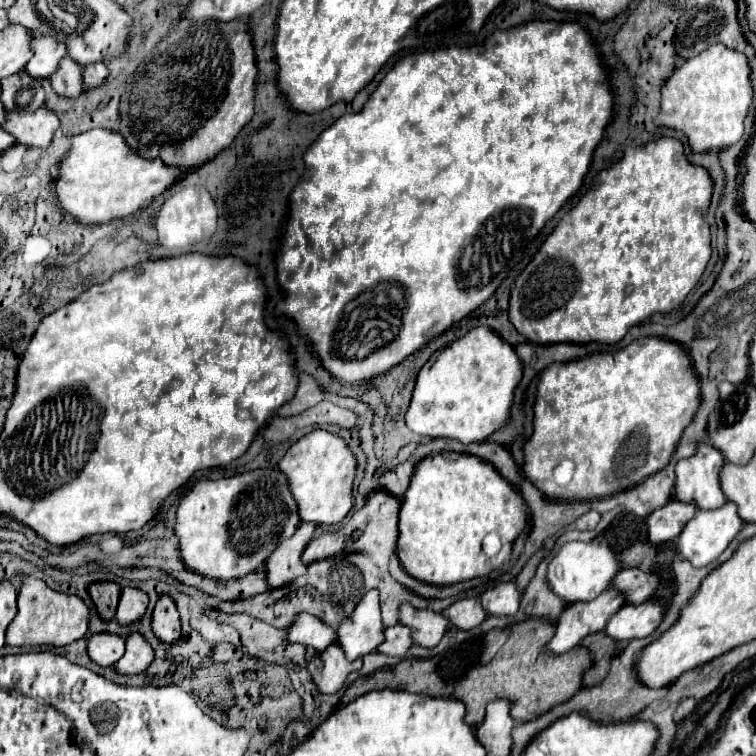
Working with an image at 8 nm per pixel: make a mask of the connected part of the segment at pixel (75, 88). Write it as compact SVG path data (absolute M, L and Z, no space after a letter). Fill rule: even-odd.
M64 58L60 64L60 72L50 78L50 84L58 96L64 98L80 98L84 92L84 82L82 82L82 66L76 64L72 58Z

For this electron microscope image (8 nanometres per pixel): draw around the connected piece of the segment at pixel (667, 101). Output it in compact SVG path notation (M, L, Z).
M724 44L710 46L698 56L684 60L662 88L662 116L656 120L658 126L684 132L694 152L720 152L736 144L744 134L744 120L754 98L750 74L748 58Z

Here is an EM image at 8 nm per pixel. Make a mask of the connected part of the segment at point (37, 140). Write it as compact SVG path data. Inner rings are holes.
M38 108L36 112L12 112L6 114L6 128L16 138L18 144L48 148L52 144L54 132L60 120L48 108Z

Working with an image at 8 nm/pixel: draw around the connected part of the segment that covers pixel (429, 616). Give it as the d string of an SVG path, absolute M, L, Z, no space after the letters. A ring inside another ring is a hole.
M406 602L398 608L398 624L406 626L410 630L412 642L424 648L434 648L450 626L442 614L432 610L418 610Z

